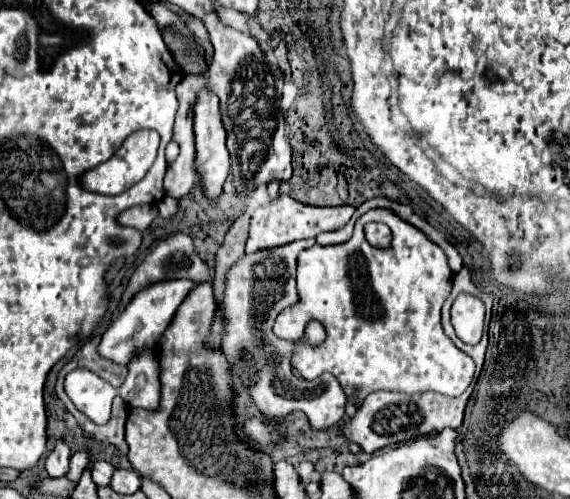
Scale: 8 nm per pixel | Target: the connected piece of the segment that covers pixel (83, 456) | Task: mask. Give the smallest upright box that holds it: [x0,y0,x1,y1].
[66,450,90,482]

